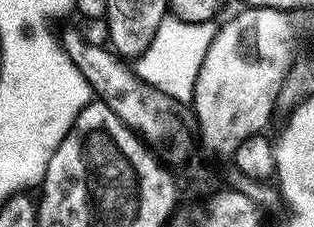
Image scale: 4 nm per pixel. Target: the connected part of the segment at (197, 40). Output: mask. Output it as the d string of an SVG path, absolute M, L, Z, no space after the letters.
M165 17L158 25L158 38L150 41L148 48L141 55L137 55L134 60L136 76L147 81L154 89L171 96L179 104L191 104L194 85L198 77L198 69L206 57L206 49L212 44L212 39L216 36L217 30L217 24L212 21L206 23L184 23L175 17Z

